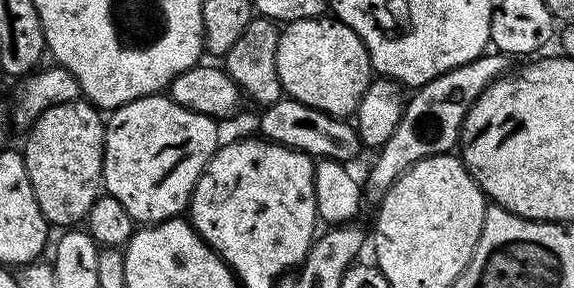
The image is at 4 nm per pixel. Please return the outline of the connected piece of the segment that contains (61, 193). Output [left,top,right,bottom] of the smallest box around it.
[21,100,105,228]

